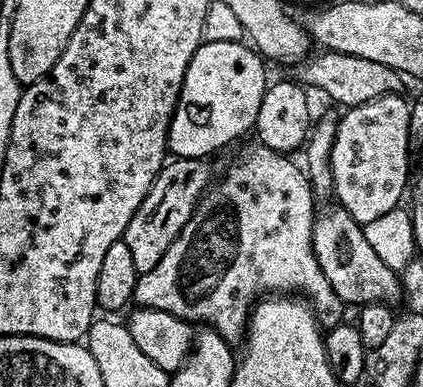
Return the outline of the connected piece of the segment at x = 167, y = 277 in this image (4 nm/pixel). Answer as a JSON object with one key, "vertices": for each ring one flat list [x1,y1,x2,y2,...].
{"vertices":[[254,142,251,148,244,149,235,158,234,165,219,180,217,177,216,182,211,183,210,187,206,189,206,194,196,206,192,218,188,218,188,222,181,234,176,238,176,242,172,242,172,246,168,246,164,258,160,258,160,262,155,268,139,275,138,285,134,287,133,303,143,308,164,310,168,314,180,317,182,320,191,322,199,320,199,325,213,328,227,342,241,341,245,337,246,329,250,322,250,313,256,301,263,294,297,294,308,301,310,307,314,310,314,315,318,317,319,325,323,329,329,330,336,327,337,324,341,324,342,299,336,294,336,290,332,290,332,285,328,283,328,278,324,278,324,274,320,270,320,262,316,262,316,254,312,246,312,226,316,215,314,190,310,187,310,180,306,177,305,171,299,165,297,168,290,160,293,159,289,155,273,152,268,146,264,146,260,142]]}

